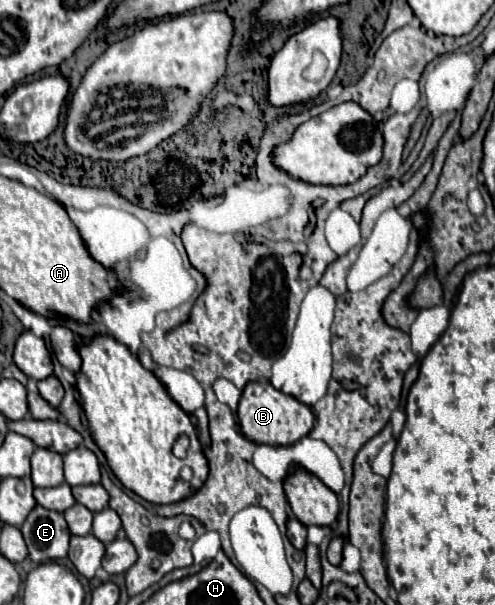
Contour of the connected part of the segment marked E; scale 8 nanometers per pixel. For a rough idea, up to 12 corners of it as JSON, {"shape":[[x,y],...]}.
{"shape":[[35,506],[21,532],[33,562],[67,556],[61,512]]}

